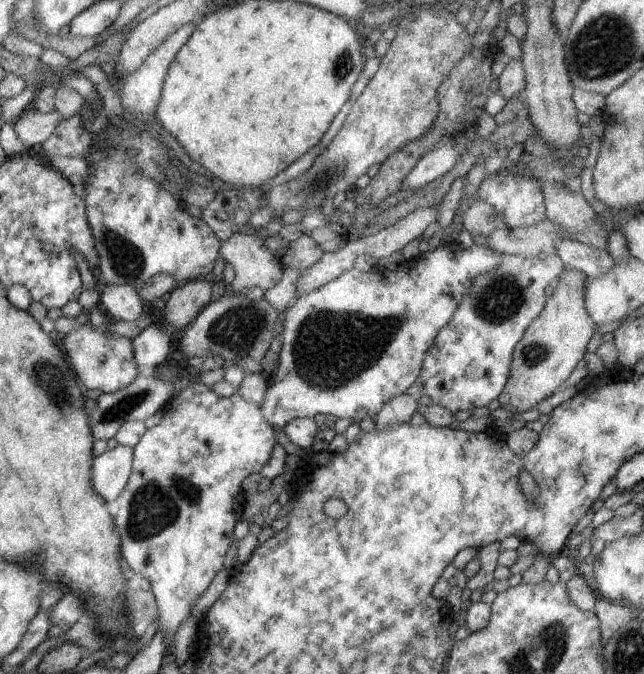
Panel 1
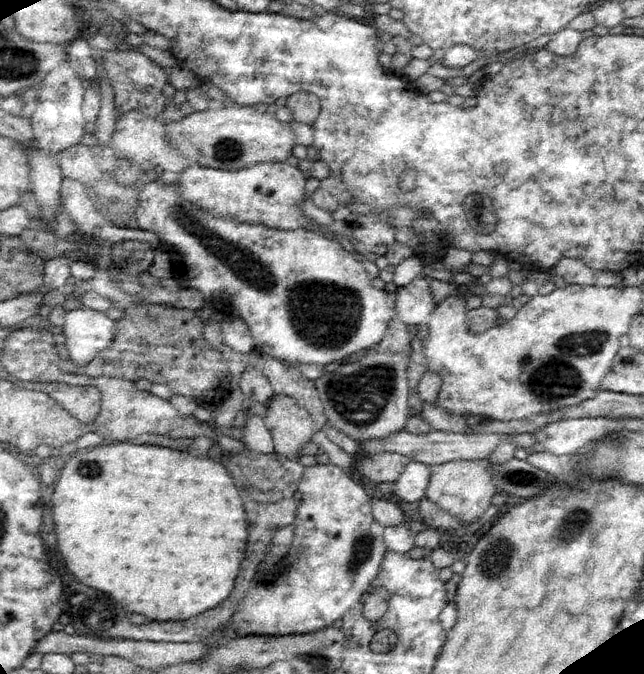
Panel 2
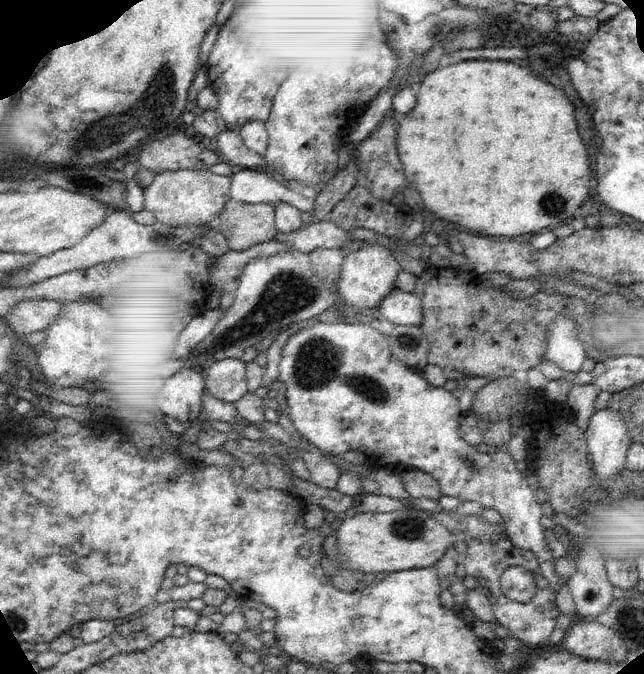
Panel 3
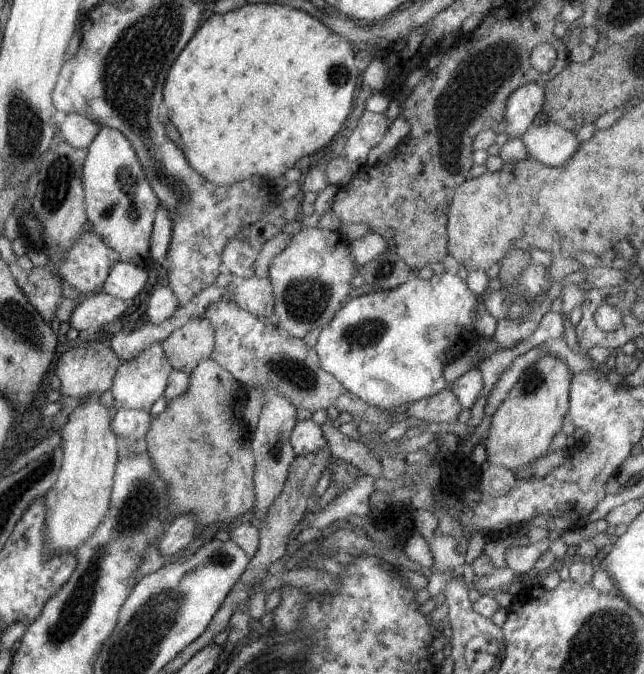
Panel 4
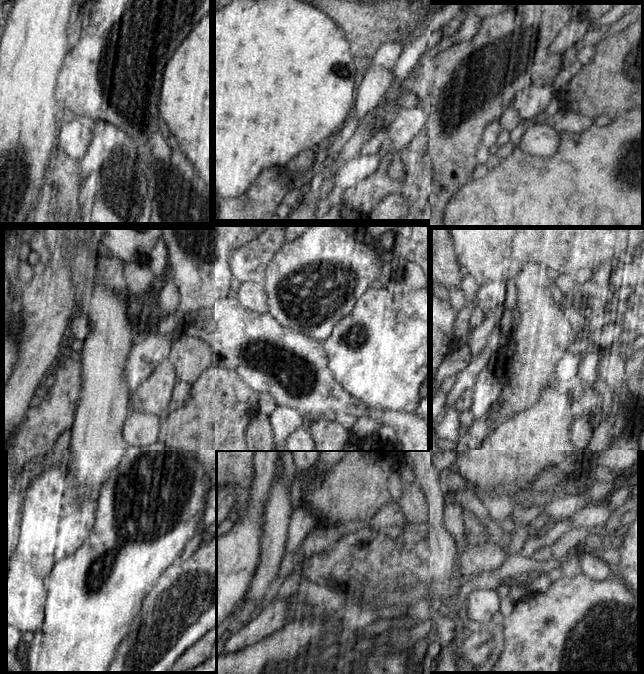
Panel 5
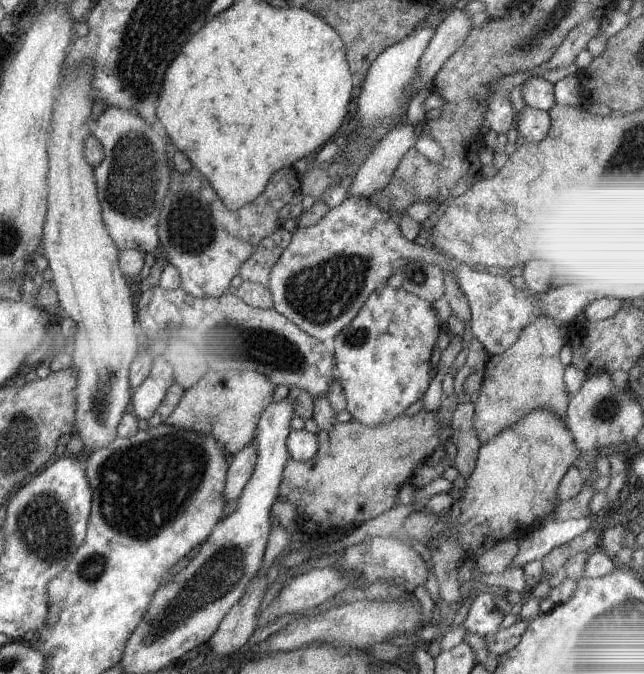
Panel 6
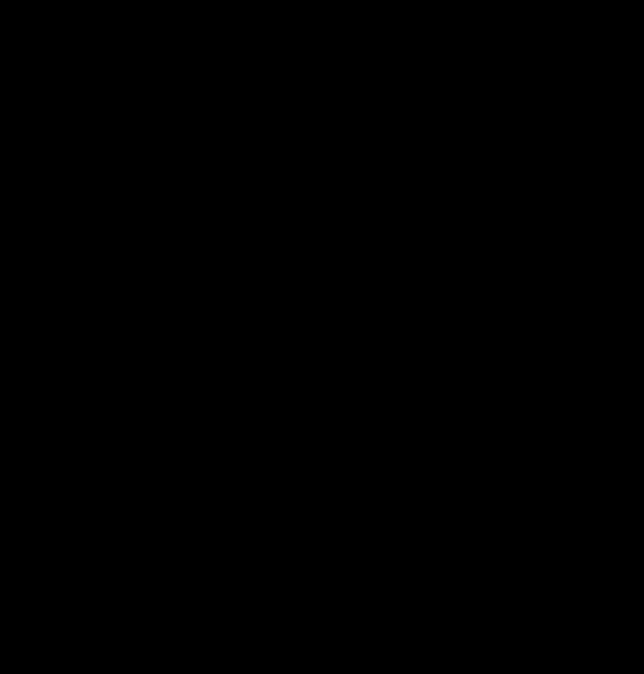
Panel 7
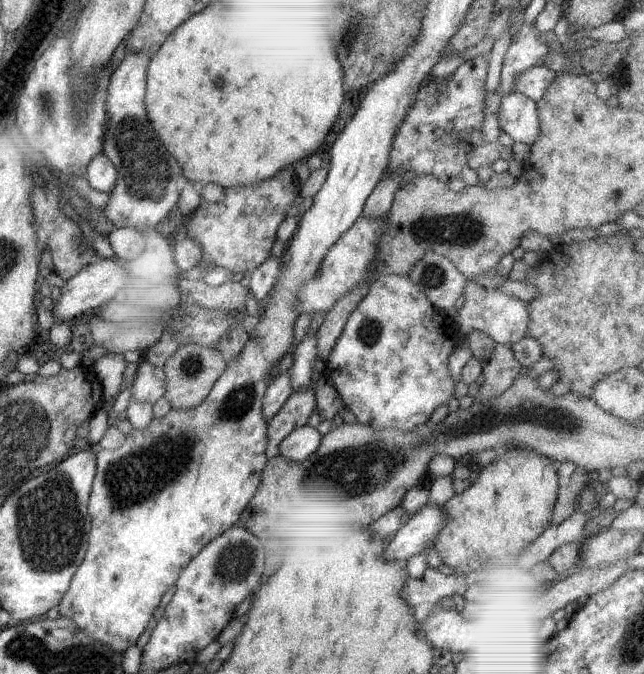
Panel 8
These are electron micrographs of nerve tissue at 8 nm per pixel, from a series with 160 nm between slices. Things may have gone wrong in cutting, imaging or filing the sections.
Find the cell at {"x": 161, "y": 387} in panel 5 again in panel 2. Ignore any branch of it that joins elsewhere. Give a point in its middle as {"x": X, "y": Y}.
{"x": 464, "y": 487}

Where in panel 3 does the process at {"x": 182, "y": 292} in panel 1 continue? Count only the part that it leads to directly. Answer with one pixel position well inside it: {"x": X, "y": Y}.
{"x": 244, "y": 227}

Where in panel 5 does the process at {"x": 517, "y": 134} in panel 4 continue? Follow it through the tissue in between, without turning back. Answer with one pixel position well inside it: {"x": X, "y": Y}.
{"x": 534, "y": 101}

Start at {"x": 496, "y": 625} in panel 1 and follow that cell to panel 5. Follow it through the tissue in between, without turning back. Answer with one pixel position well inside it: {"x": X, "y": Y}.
{"x": 570, "y": 657}

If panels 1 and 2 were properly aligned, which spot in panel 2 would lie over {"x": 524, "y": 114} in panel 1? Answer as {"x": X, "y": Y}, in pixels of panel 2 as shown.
{"x": 25, "y": 291}

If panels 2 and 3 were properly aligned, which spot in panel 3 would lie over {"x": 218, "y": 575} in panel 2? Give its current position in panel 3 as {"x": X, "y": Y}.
{"x": 426, "y": 98}

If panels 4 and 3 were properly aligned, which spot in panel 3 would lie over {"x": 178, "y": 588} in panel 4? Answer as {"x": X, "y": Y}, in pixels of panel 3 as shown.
{"x": 33, "y": 355}

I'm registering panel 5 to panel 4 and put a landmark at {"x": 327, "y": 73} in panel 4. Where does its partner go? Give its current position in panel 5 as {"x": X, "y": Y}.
{"x": 328, "y": 67}

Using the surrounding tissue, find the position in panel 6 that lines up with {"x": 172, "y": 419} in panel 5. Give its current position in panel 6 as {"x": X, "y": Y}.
{"x": 167, "y": 414}

